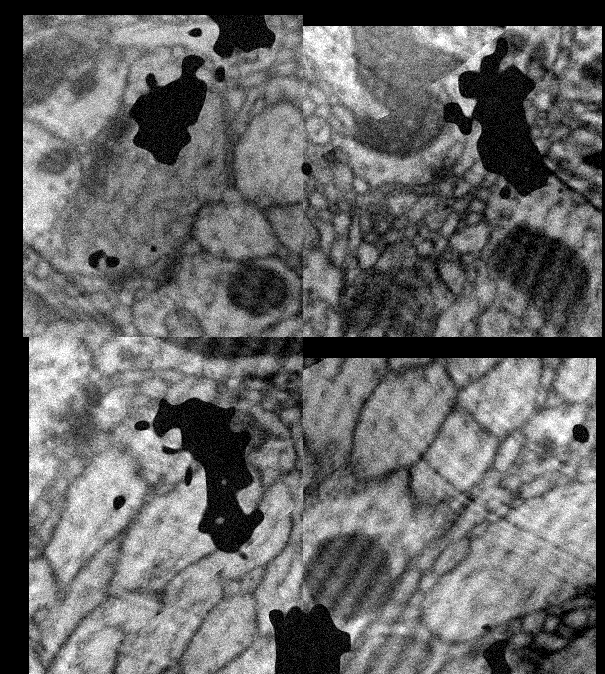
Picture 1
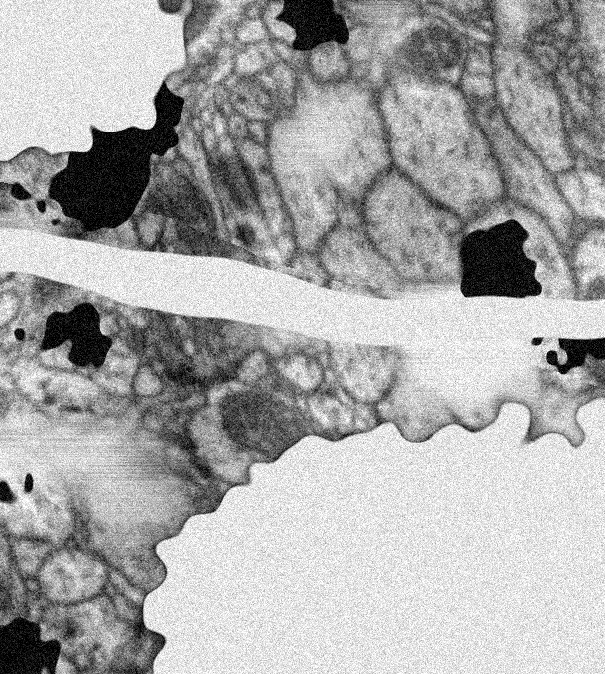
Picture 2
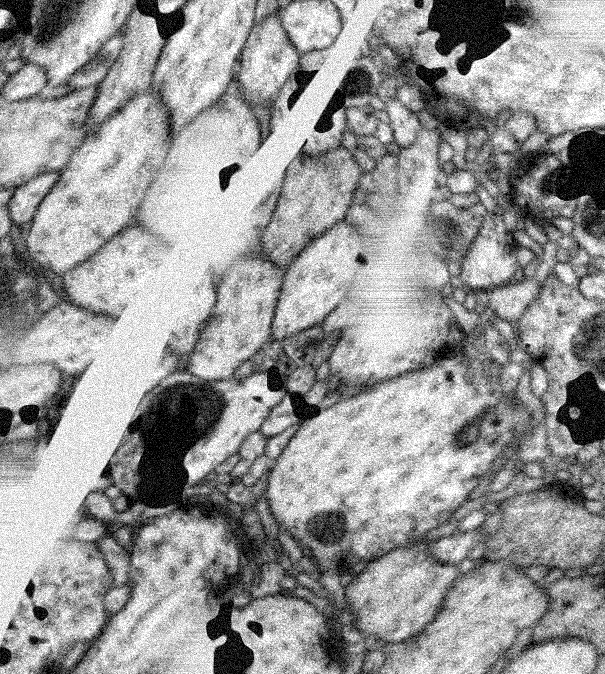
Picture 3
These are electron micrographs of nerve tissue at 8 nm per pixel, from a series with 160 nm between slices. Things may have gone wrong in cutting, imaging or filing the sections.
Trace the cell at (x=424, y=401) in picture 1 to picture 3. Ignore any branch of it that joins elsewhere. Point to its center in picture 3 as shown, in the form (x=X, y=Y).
(x=134, y=274)

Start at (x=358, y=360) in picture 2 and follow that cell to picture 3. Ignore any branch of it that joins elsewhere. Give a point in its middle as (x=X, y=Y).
(x=318, y=281)

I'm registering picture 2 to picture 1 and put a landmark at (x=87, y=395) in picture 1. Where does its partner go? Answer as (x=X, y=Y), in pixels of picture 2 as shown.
(x=556, y=39)

